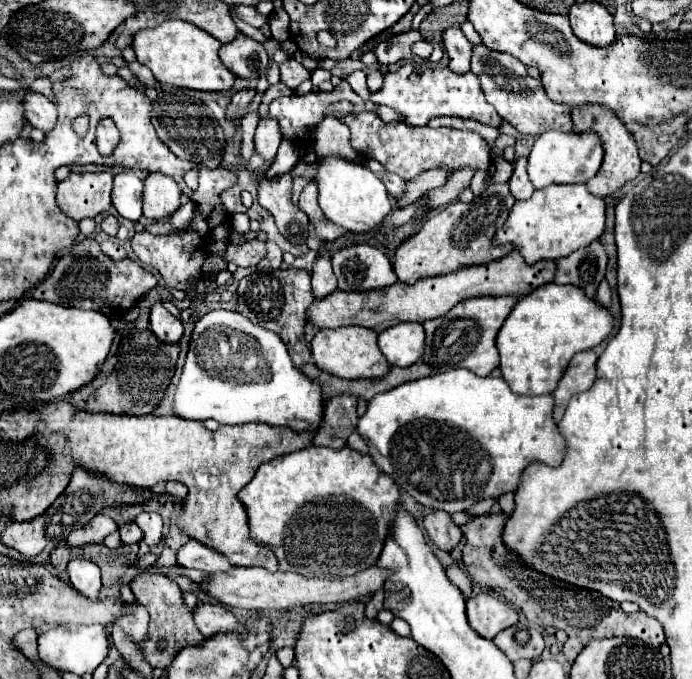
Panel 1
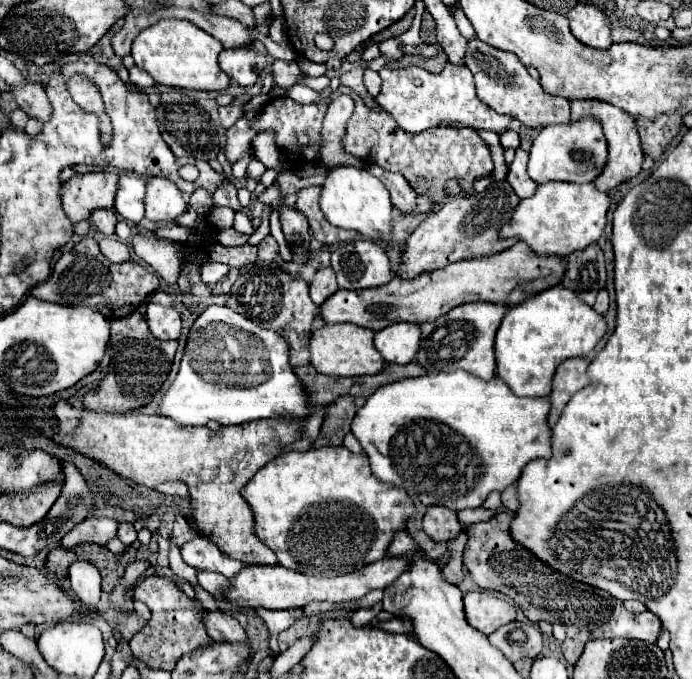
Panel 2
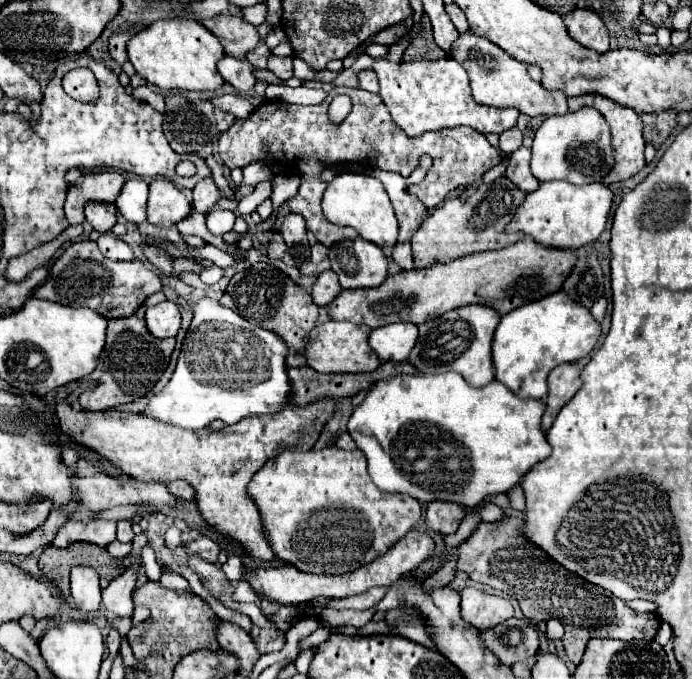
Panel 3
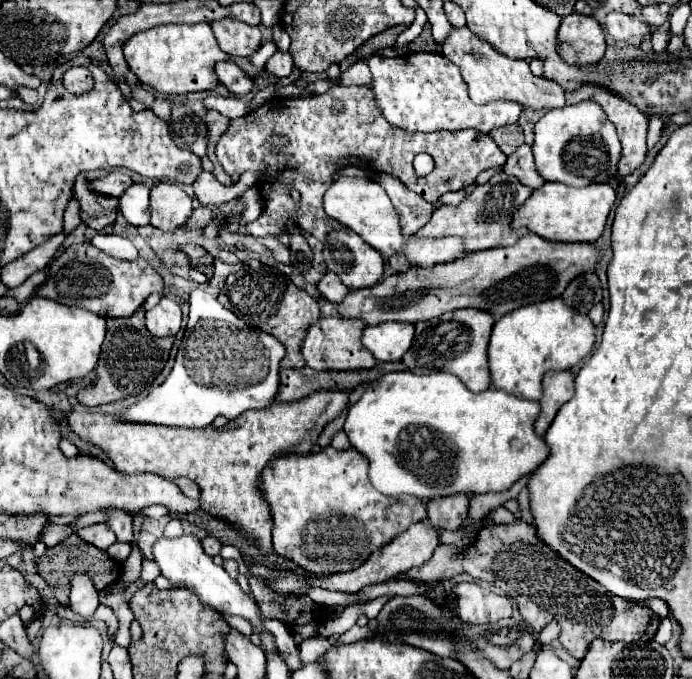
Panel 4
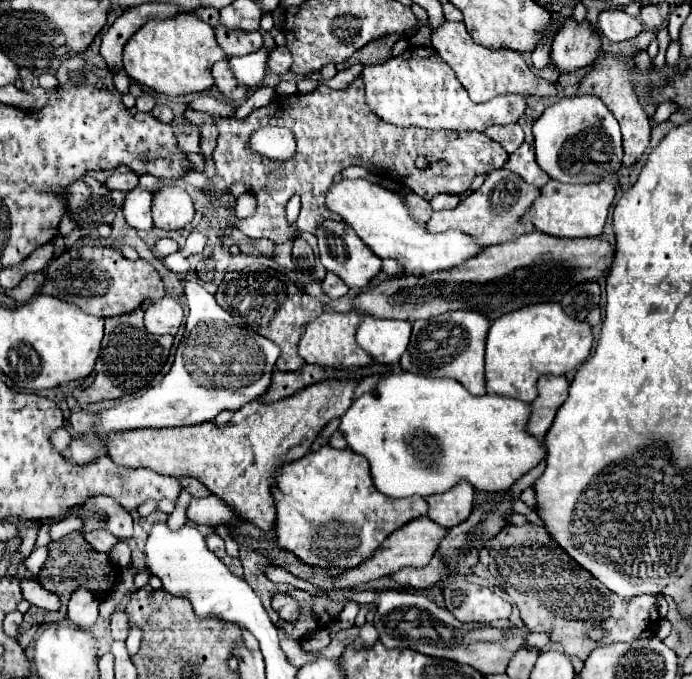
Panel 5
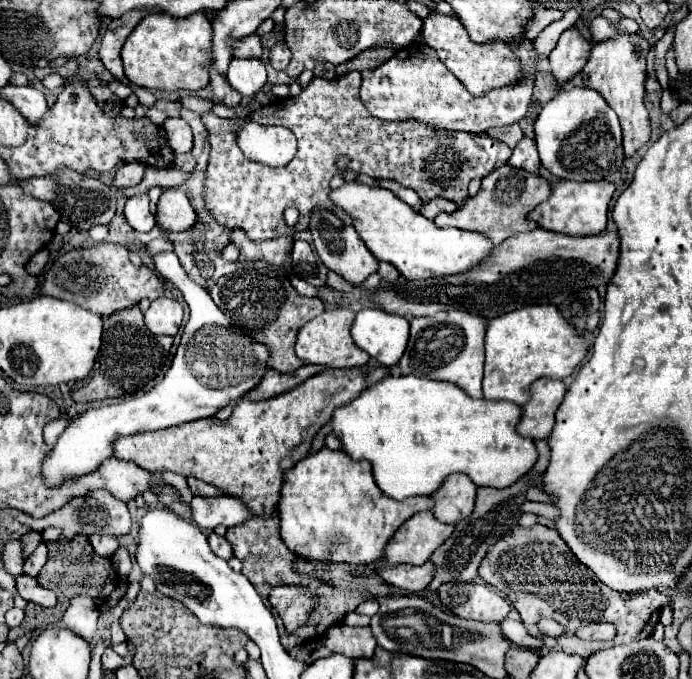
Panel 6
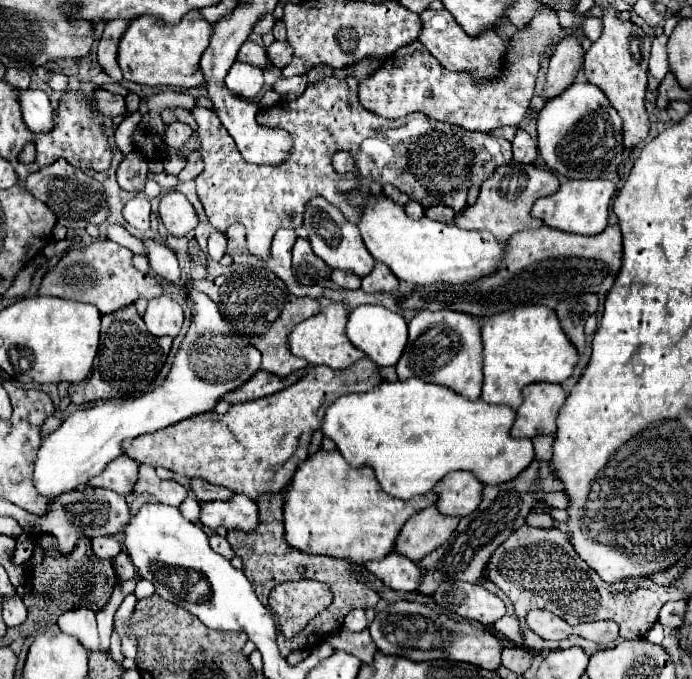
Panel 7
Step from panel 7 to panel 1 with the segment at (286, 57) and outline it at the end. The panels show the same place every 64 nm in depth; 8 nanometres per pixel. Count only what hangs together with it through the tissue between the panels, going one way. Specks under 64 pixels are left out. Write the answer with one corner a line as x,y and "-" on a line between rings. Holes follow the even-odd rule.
294,58
282,62
282,66
280,66
280,80
282,80
288,88
296,90
296,88
298,88
304,80
308,80
308,78
310,78
308,70
306,70
300,62
296,62

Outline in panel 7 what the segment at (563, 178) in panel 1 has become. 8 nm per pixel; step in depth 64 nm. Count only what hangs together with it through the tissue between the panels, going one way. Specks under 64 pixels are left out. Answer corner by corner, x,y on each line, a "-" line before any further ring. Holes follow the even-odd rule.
572,84
560,96
548,100
538,114
536,124
538,124
538,142
536,144
538,144
540,156
544,158
546,166
556,174
562,174
566,178
576,178
576,180
606,178
608,174
616,172
616,168
622,162
622,152
624,152
622,120
620,120
618,112
610,106
604,92
600,88
596,88
594,84

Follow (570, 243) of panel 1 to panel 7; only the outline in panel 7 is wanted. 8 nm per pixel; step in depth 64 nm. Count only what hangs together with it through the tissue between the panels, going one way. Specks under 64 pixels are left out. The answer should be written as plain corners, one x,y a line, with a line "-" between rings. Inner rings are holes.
566,180
560,184
556,194
540,198
534,204
532,216
540,218
548,228
556,228
562,232
600,234
608,226
608,210
614,192
616,186
610,180

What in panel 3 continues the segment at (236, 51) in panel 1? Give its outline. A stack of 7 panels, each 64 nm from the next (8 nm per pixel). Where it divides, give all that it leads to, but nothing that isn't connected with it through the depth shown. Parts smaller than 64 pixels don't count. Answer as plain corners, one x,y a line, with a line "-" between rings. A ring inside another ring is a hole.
224,54
218,62
218,72
238,92
248,92
254,88
254,82
256,82
254,66
246,58
234,58
230,54

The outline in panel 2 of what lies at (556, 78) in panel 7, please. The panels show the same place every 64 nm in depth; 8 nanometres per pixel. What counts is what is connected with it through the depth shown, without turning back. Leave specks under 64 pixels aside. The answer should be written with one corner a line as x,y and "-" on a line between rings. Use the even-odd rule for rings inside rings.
576,4
568,14
572,34
592,48
606,50
612,44
610,22
602,10
592,4

